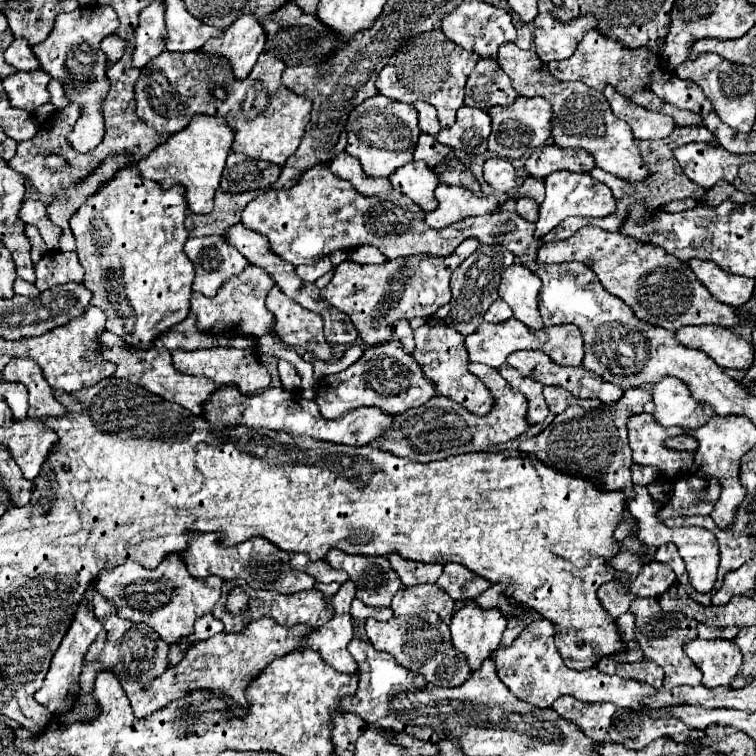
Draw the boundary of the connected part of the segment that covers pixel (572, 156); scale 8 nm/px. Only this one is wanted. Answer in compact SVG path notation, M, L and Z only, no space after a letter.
M556 144L536 148L534 154L526 160L526 172L534 178L546 178L556 170L590 172L592 168L596 168L592 154L588 154L586 150L560 148Z

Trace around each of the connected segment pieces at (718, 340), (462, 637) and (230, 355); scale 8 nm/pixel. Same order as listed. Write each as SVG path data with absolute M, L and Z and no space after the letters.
M684 326L676 340L688 348L702 350L720 368L748 370L754 362L752 344L724 326Z
M472 600L450 620L452 644L466 656L470 670L478 670L484 660L492 658L504 630L506 620L500 616L500 610L482 610Z
M204 348L196 352L188 350L174 350L172 352L174 368L182 374L192 376L206 376L214 380L218 386L236 386L244 390L244 394L256 394L256 390L266 390L272 382L272 376L268 368L258 360L258 354L254 350L238 350L238 348Z

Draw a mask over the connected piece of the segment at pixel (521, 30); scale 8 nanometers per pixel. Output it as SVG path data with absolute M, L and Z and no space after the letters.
M514 16L514 26L516 26L516 30L518 30L516 46L522 48L522 50L528 50L528 48L530 48L530 42L532 42L532 34L530 34L530 30L526 28L526 24L524 24L522 20L516 20L516 16Z

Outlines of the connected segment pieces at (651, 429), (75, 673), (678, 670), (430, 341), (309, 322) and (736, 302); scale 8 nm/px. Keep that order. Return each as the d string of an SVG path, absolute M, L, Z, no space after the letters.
M634 414L628 418L628 434L634 462L642 466L656 466L668 478L689 473L692 454L672 452L662 444L666 438L680 436L682 428L664 428L652 418L652 414Z
M78 608L76 610L76 618L72 620L72 626L68 628L66 636L62 638L62 644L58 646L58 650L52 658L50 670L44 678L44 686L40 688L40 692L34 694L36 702L46 706L52 714L62 714L62 712L68 712L72 708L72 702L76 700L76 694L80 692L78 676L80 676L80 666L84 662L84 654L88 652L88 646L96 640L100 630L102 630L102 626L100 626L100 622L96 620L96 616L92 614L90 608Z
M636 598L630 606L636 614L636 642L640 644L644 658L656 662L664 670L664 688L676 686L696 686L702 680L700 670L692 664L692 660L684 654L684 644L688 640L698 638L696 620L686 618L684 614L664 614L660 602L656 598Z
M428 322L422 328L414 330L416 348L412 352L412 358L416 358L418 366L424 370L424 376L436 384L436 396L446 396L458 404L462 404L472 414L484 416L490 414L494 406L494 398L490 390L484 386L480 378L468 372L468 354L464 348L464 336L452 330L452 326L430 326Z
M274 286L266 298L268 310L276 318L276 334L288 346L300 346L310 350L318 360L330 360L330 344L322 334L322 316L306 310L298 302L284 296L278 286Z
M694 260L694 262L690 262L690 268L698 276L698 280L708 288L708 292L716 300L720 300L728 306L740 308L754 294L754 280L728 274L728 272L720 270L714 262Z

